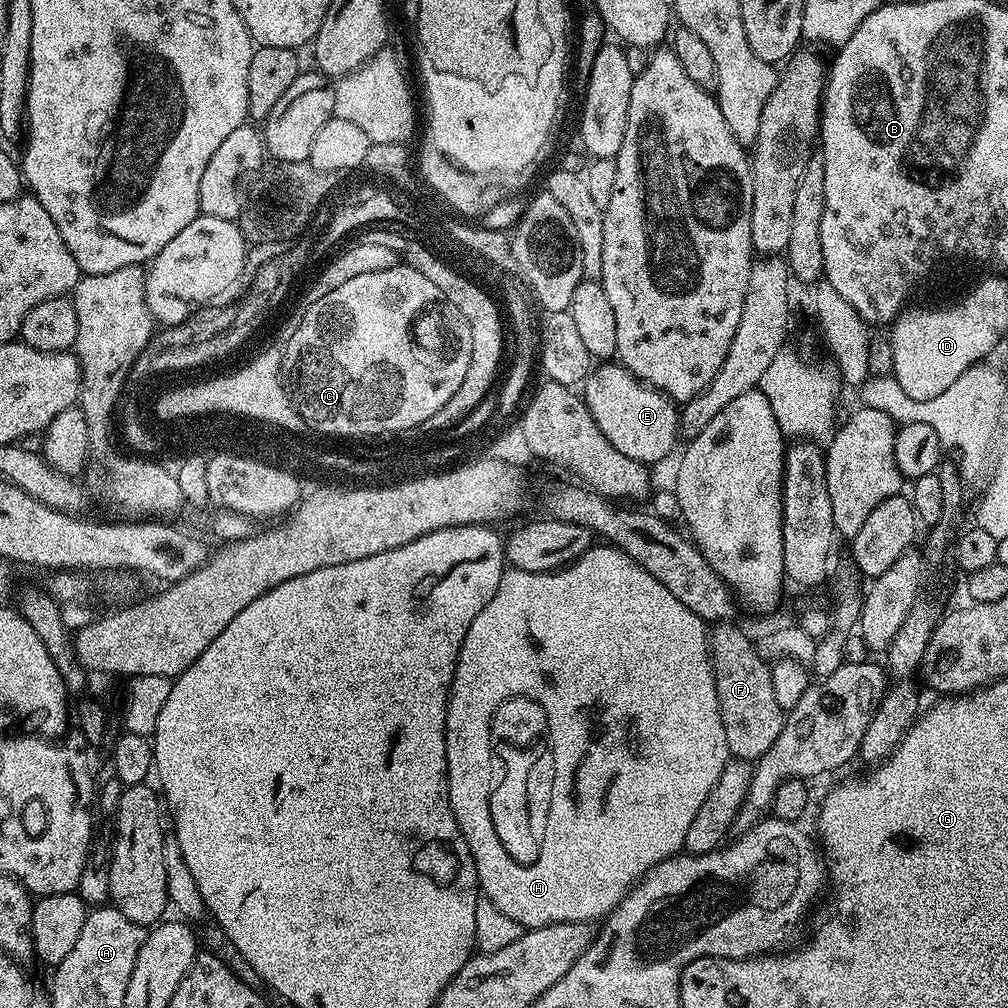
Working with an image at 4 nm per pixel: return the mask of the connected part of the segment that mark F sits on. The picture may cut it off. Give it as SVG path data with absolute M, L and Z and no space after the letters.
M720 622L713 628L716 629L710 632L710 659L728 751L735 759L755 762L774 746L778 734L782 734L786 712L778 706L778 698L774 698L774 682L770 682L772 669L761 649L752 645L751 638L736 622Z

